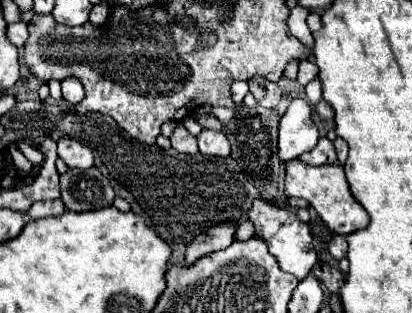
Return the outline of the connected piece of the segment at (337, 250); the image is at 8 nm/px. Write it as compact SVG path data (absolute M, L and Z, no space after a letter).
M334 236L332 242L330 242L330 246L328 246L328 252L330 252L336 260L344 258L344 256L346 256L346 238L344 238L344 236Z

